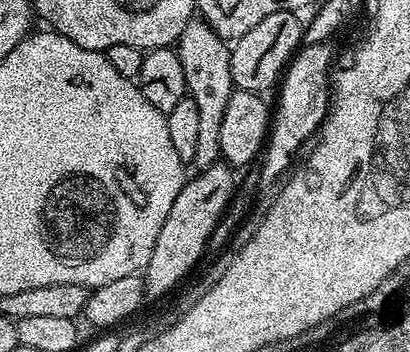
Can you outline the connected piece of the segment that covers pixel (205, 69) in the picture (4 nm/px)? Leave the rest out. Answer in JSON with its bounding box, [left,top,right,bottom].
[175,18,234,169]

